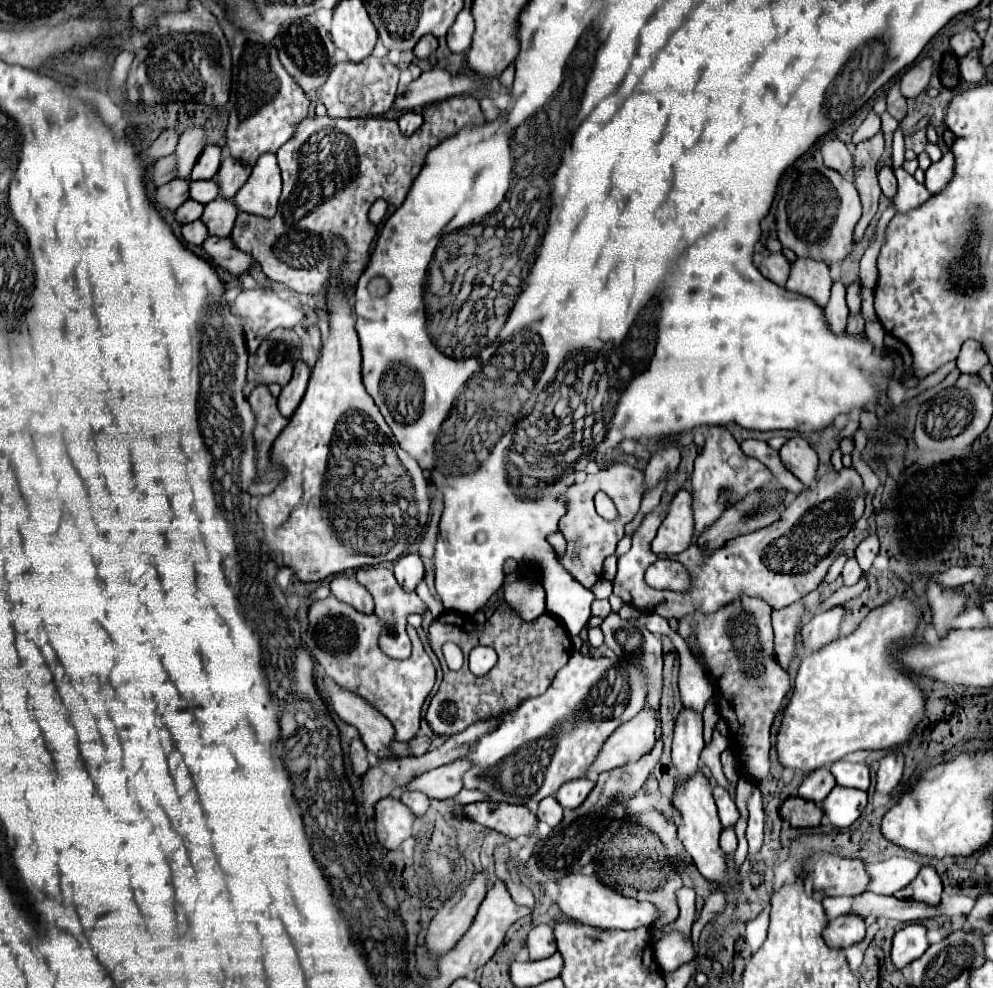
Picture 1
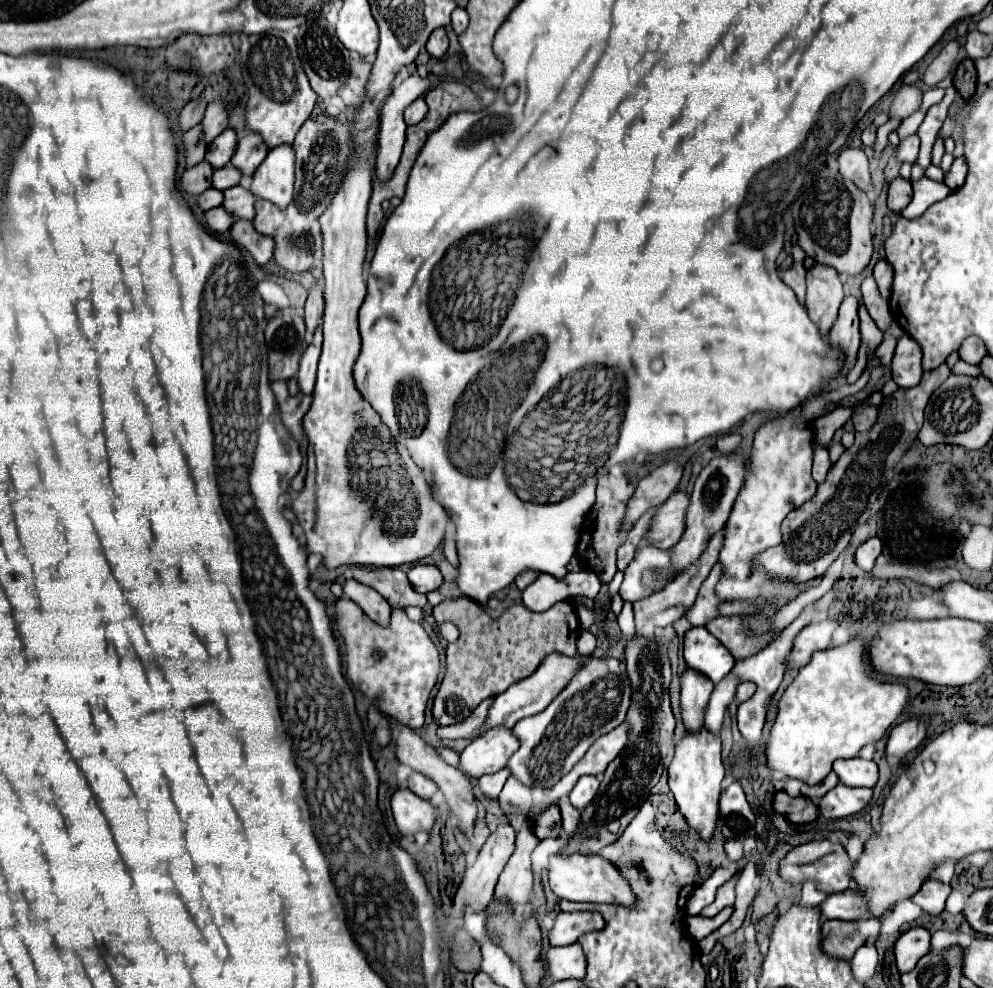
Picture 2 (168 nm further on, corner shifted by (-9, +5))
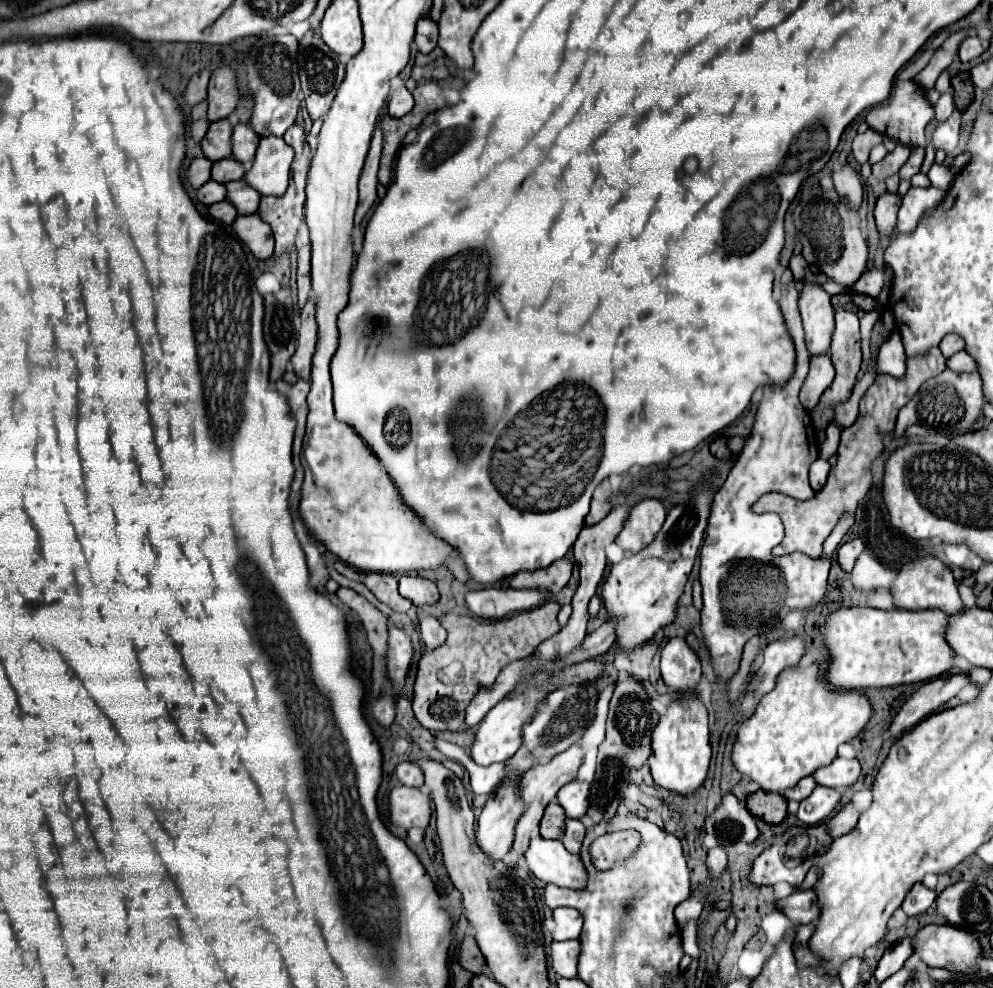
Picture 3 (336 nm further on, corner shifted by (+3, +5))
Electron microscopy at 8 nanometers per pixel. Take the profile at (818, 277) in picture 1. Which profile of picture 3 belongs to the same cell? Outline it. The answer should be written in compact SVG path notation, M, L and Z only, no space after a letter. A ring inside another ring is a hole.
M805 284L799 294L799 312L803 318L809 354L827 354L835 330L831 296L819 284Z

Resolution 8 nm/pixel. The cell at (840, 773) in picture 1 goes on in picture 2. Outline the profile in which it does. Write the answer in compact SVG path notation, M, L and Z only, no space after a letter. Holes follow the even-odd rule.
M847 758L847 760L835 760L833 770L837 772L841 784L847 786L863 786L873 788L877 784L877 764L873 760L863 758Z

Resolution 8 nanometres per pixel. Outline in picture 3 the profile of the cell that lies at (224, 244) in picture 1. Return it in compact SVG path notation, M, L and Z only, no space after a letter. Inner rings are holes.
M247 214L247 216L239 216L233 224L237 236L249 246L249 250L265 260L273 254L273 246L275 246L275 240L273 240L273 232L271 232L271 226L267 222L263 222L259 218L259 214Z

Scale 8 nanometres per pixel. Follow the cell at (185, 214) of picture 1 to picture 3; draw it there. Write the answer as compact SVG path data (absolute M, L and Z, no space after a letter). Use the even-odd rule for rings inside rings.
M209 180L207 184L203 184L199 190L197 190L197 200L201 202L201 204L207 204L207 206L211 206L211 204L215 204L215 202L221 202L221 200L225 200L227 198L227 188L225 188L225 184L219 184L219 182L215 182L215 180Z

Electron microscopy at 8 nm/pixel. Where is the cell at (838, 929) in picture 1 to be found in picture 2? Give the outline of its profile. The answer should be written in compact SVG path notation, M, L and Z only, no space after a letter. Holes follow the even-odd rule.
M825 920L821 934L823 934L823 952L843 960L851 960L855 950L863 946L867 940L859 932L857 922L845 920Z

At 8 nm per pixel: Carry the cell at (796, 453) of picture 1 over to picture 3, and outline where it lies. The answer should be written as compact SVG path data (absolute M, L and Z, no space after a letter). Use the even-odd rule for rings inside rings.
M815 460L811 464L811 470L809 470L809 478L811 478L811 488L815 492L819 492L823 488L823 482L827 482L827 476L829 476L829 462L827 460Z

